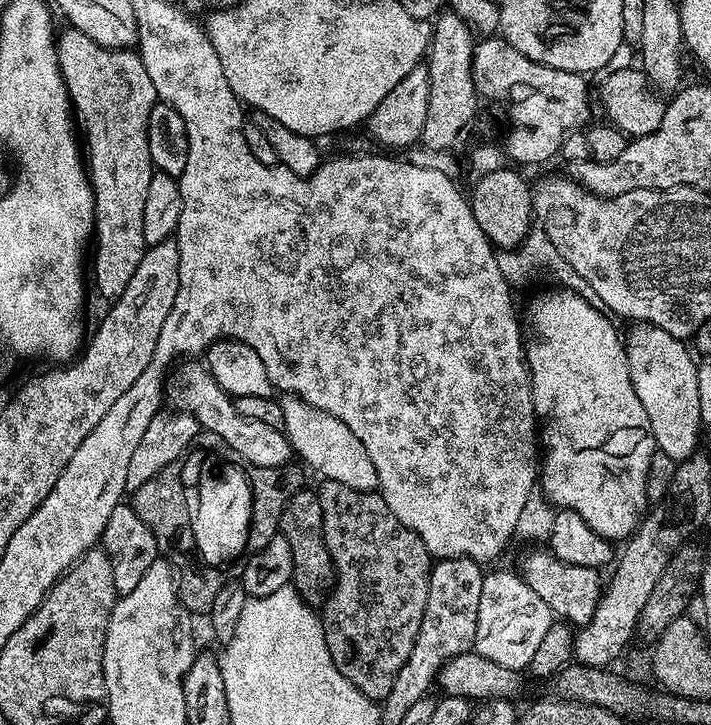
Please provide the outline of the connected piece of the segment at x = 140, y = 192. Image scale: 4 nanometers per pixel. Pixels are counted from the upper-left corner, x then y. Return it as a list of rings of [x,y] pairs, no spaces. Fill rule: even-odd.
[[[71,26],[65,27],[65,32],[62,31],[57,35],[56,38],[56,53],[58,54],[58,66],[60,67],[60,73],[62,74],[62,78],[66,82],[66,90],[68,91],[68,96],[72,100],[72,107],[74,109],[75,115],[77,117],[80,116],[84,119],[84,132],[88,135],[88,144],[86,140],[86,167],[90,173],[90,179],[92,181],[92,193],[94,194],[94,202],[96,203],[96,226],[94,229],[94,248],[96,244],[96,261],[91,261],[90,264],[90,272],[96,275],[96,288],[100,291],[100,296],[104,300],[108,300],[107,302],[114,302],[121,296],[126,290],[126,286],[130,282],[130,278],[134,278],[134,270],[138,270],[138,262],[142,262],[142,258],[144,257],[144,252],[150,247],[146,242],[146,234],[142,234],[142,210],[146,206],[146,194],[150,187],[150,178],[152,177],[152,173],[154,171],[152,167],[152,159],[150,158],[150,142],[148,141],[148,119],[150,118],[150,110],[153,108],[155,104],[158,103],[158,97],[156,95],[156,91],[154,90],[154,82],[150,82],[150,74],[146,74],[146,66],[142,66],[142,58],[140,57],[139,51],[133,50],[132,48],[107,48],[106,46],[102,46],[98,42],[94,42],[94,38],[90,38],[87,34],[82,34],[82,30],[78,30],[77,28],[73,28]]]

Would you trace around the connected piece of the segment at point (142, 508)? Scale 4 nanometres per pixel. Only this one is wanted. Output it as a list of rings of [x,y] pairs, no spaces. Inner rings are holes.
[[[165,470],[160,475],[150,478],[150,482],[146,482],[141,488],[135,489],[131,493],[130,503],[132,509],[138,514],[138,518],[142,518],[142,522],[148,525],[148,529],[154,534],[156,539],[156,551],[161,557],[167,558],[173,565],[179,566],[178,568],[178,587],[180,590],[180,601],[184,604],[184,611],[189,614],[195,612],[204,612],[204,614],[211,613],[214,606],[214,598],[218,598],[218,590],[222,583],[222,577],[219,576],[215,567],[199,566],[195,568],[192,565],[192,556],[197,551],[195,544],[195,534],[192,532],[193,523],[193,509],[188,508],[188,496],[180,489],[180,480],[175,476],[175,471]]]

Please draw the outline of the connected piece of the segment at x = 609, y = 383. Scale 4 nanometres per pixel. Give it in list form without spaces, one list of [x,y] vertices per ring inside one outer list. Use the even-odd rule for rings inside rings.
[[[569,290],[558,291],[546,293],[528,308],[532,341],[527,341],[526,359],[528,376],[532,380],[538,440],[542,445],[538,484],[557,509],[574,510],[609,542],[624,542],[635,533],[646,512],[644,483],[652,453],[657,451],[656,443],[646,410],[642,410],[642,402],[638,402],[638,394],[634,394],[634,382],[630,382],[621,333],[616,333],[613,321],[586,298]]]

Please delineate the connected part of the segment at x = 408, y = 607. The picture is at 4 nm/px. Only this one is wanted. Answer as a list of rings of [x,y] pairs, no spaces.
[[[324,480],[321,485],[321,488],[318,488],[318,495],[322,502],[322,530],[326,538],[326,550],[330,550],[332,565],[336,567],[336,582],[332,586],[332,591],[328,593],[328,599],[322,605],[322,623],[326,646],[330,650],[330,658],[334,658],[334,666],[338,666],[340,673],[351,684],[358,686],[358,690],[362,690],[362,694],[366,694],[366,698],[383,702],[390,694],[390,686],[394,686],[394,678],[398,678],[398,670],[402,670],[402,666],[406,666],[406,658],[410,658],[410,650],[414,650],[414,642],[418,638],[418,630],[422,626],[422,614],[426,610],[428,579],[432,573],[434,558],[426,550],[422,538],[418,538],[418,534],[414,530],[402,526],[402,522],[398,522],[398,518],[394,518],[390,506],[384,504],[383,495],[379,491],[354,490],[354,486],[345,486],[343,482],[334,482],[333,480]]]

